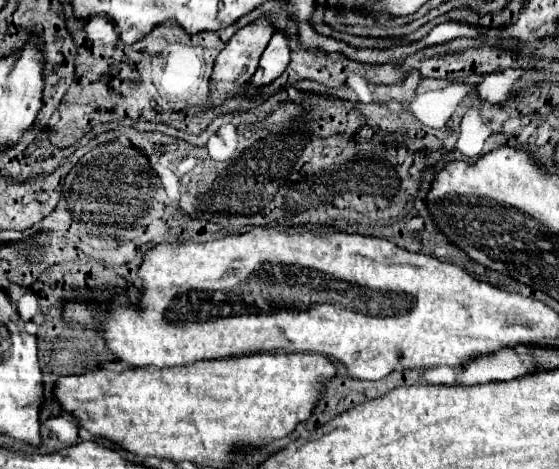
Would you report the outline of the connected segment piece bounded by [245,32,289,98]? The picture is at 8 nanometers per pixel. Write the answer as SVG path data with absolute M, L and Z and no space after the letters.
M277 32L277 34L273 34L269 46L265 48L265 52L261 56L261 62L259 62L259 68L251 76L251 82L247 82L249 84L249 90L245 92L247 98L257 96L263 86L273 84L285 72L287 64L289 64L287 38L281 32Z

